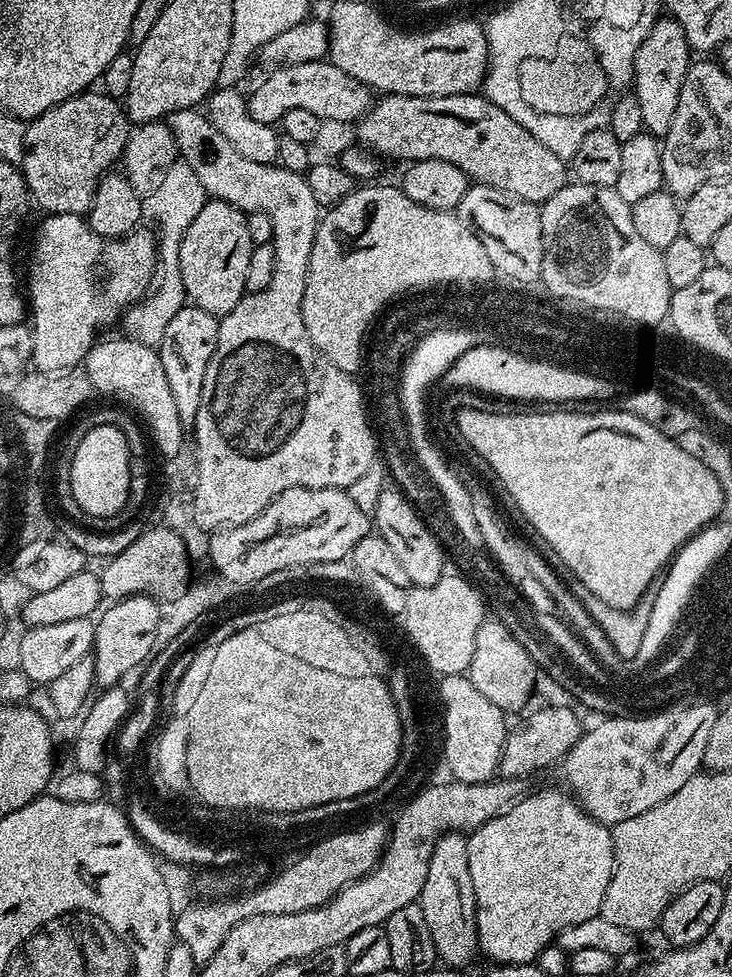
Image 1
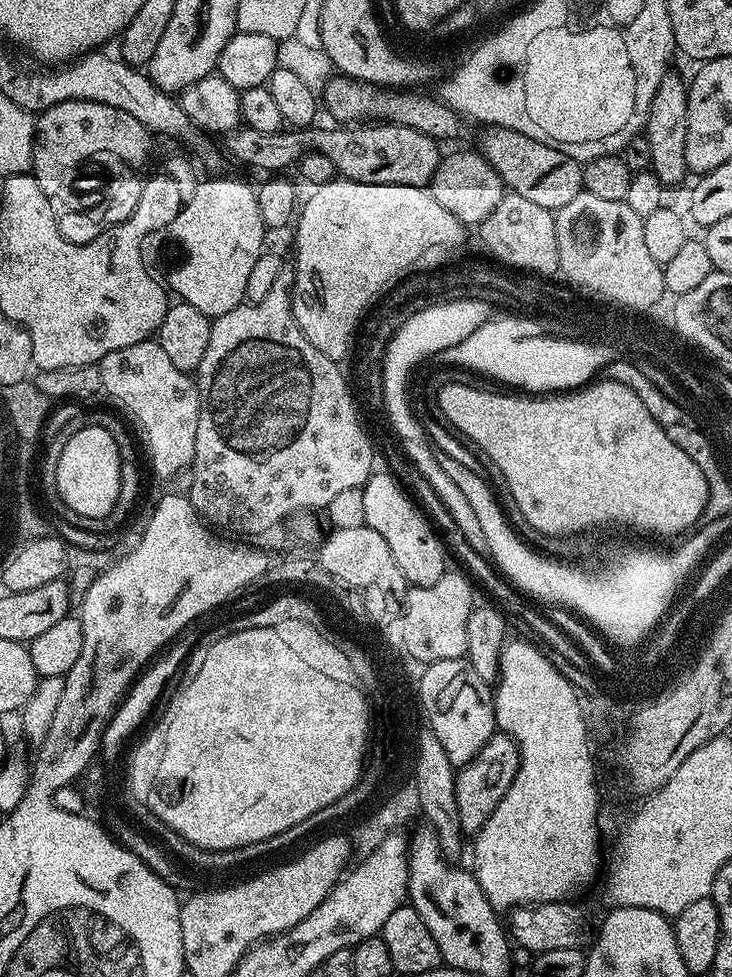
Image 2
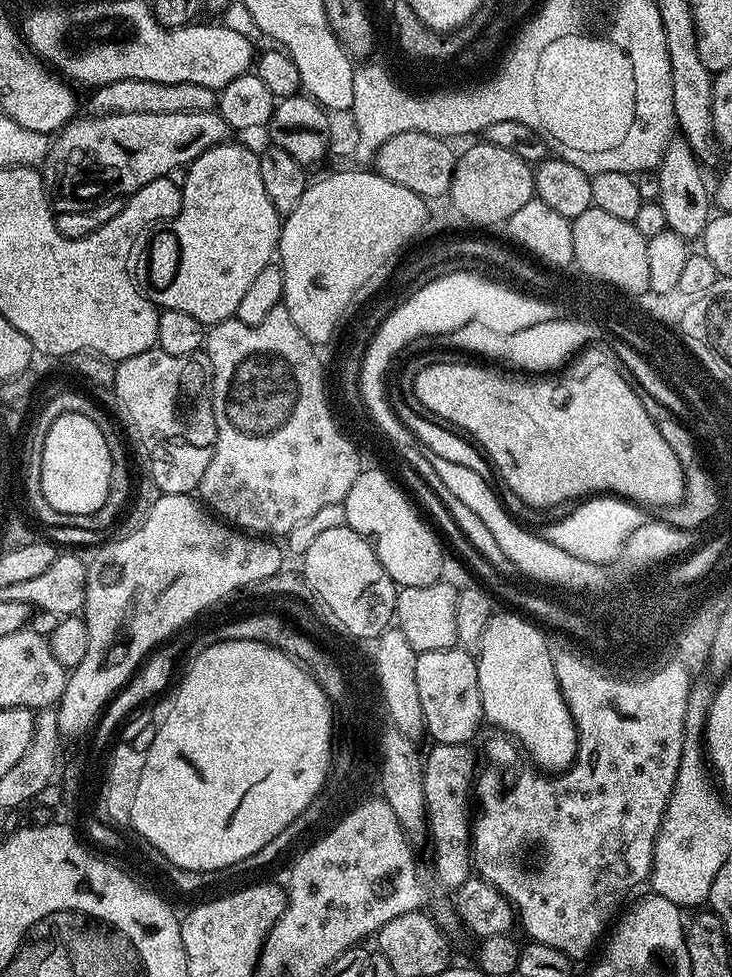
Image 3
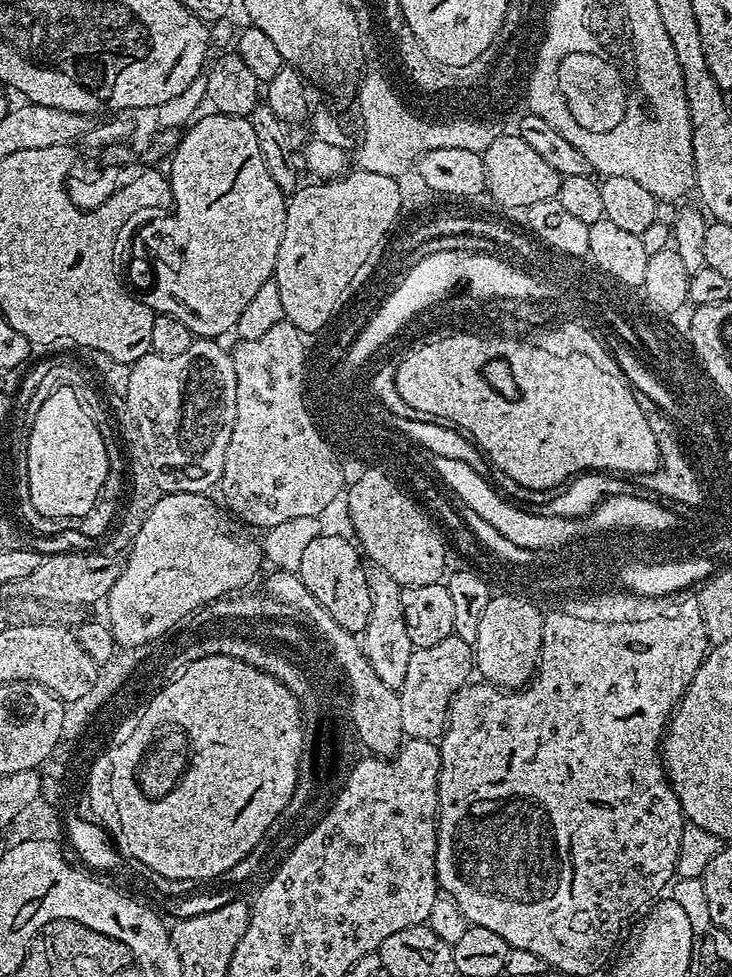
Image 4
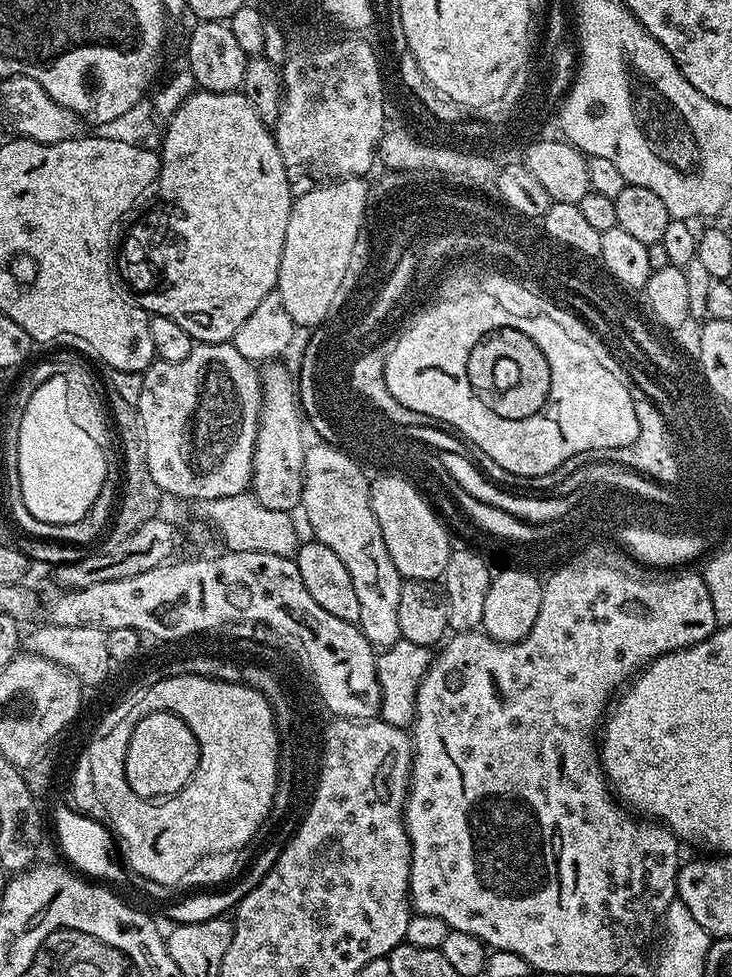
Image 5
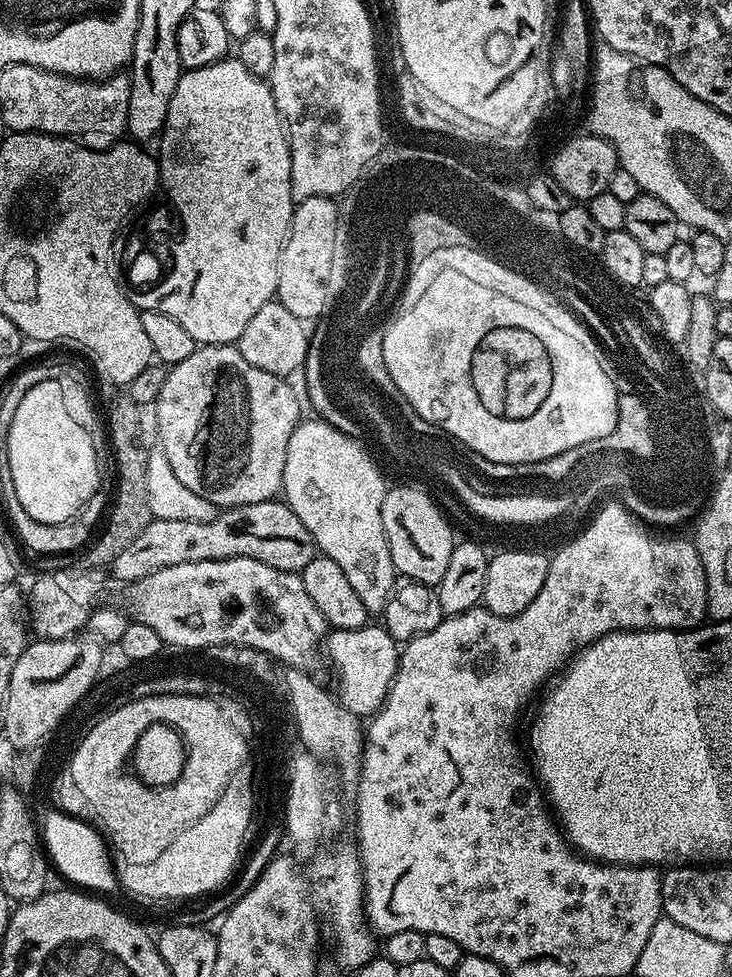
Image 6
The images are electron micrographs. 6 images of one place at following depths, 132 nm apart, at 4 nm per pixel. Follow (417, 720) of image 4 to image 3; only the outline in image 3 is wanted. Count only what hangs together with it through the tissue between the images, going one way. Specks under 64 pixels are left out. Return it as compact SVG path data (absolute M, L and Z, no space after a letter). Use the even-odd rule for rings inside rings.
M462 647L446 650L421 652L416 658L416 677L418 678L418 702L422 706L424 726L427 735L438 744L468 744L475 734L476 727L482 724L484 707L478 690L478 666L476 656L469 649Z

